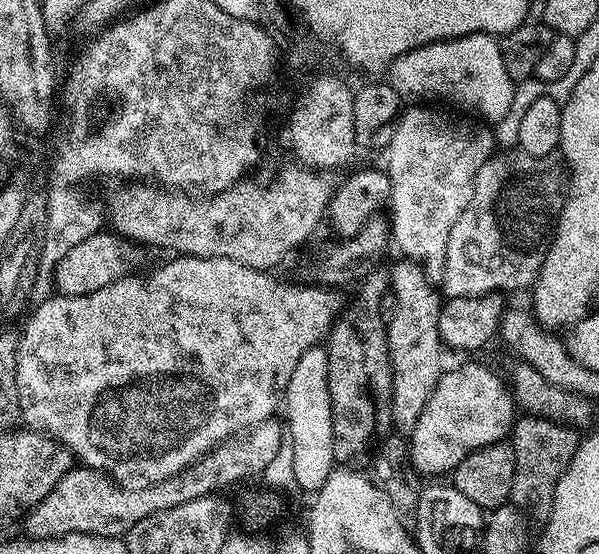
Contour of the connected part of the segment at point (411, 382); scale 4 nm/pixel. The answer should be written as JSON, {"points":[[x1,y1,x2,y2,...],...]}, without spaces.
{"points":[[400,260,391,266,391,292,395,296,395,320,387,324,389,331,389,359,393,370,393,426,398,431,412,431,419,420,419,412,427,408,427,400,431,400,431,392,435,392,435,384,441,378,441,350,443,343,439,336,439,312,443,305,443,298,436,289,432,290,431,280,426,276,418,262]]}

